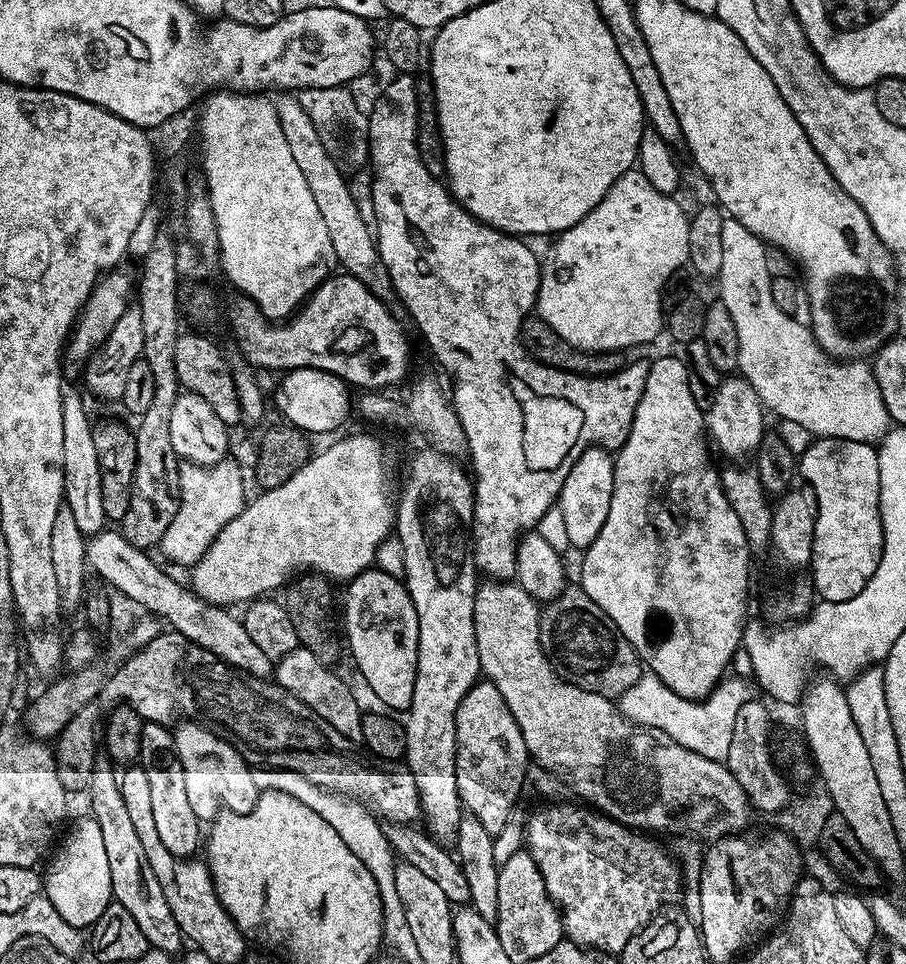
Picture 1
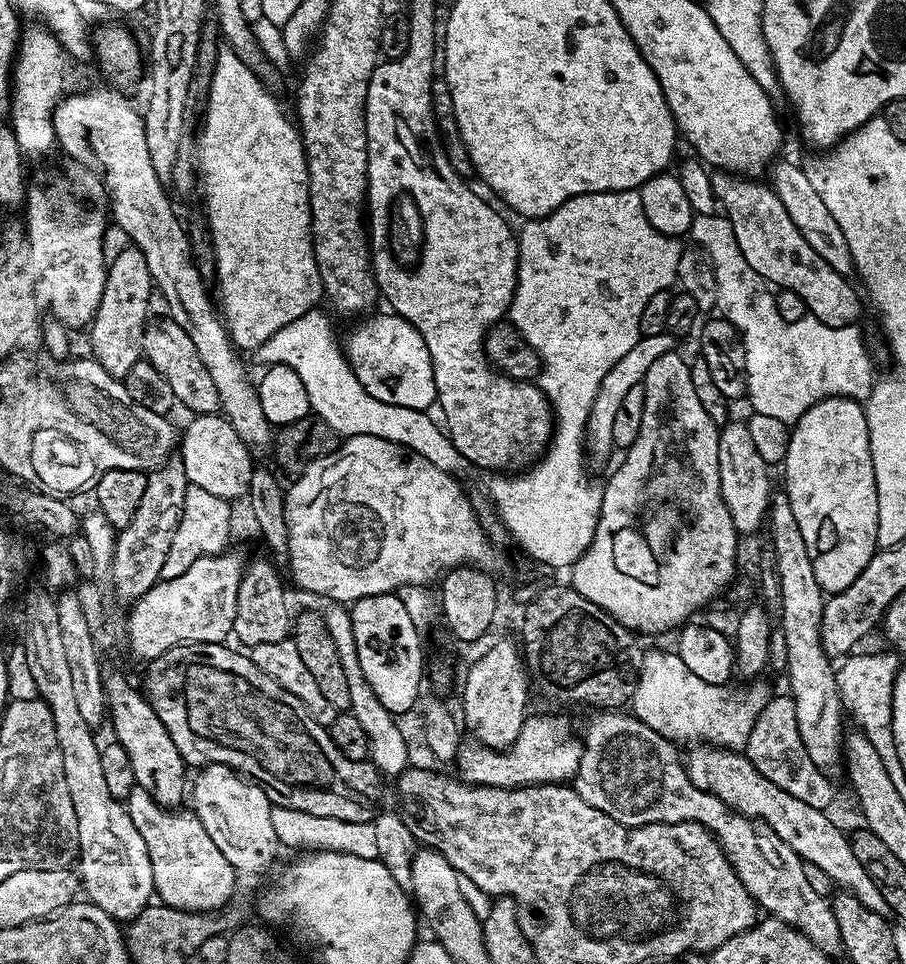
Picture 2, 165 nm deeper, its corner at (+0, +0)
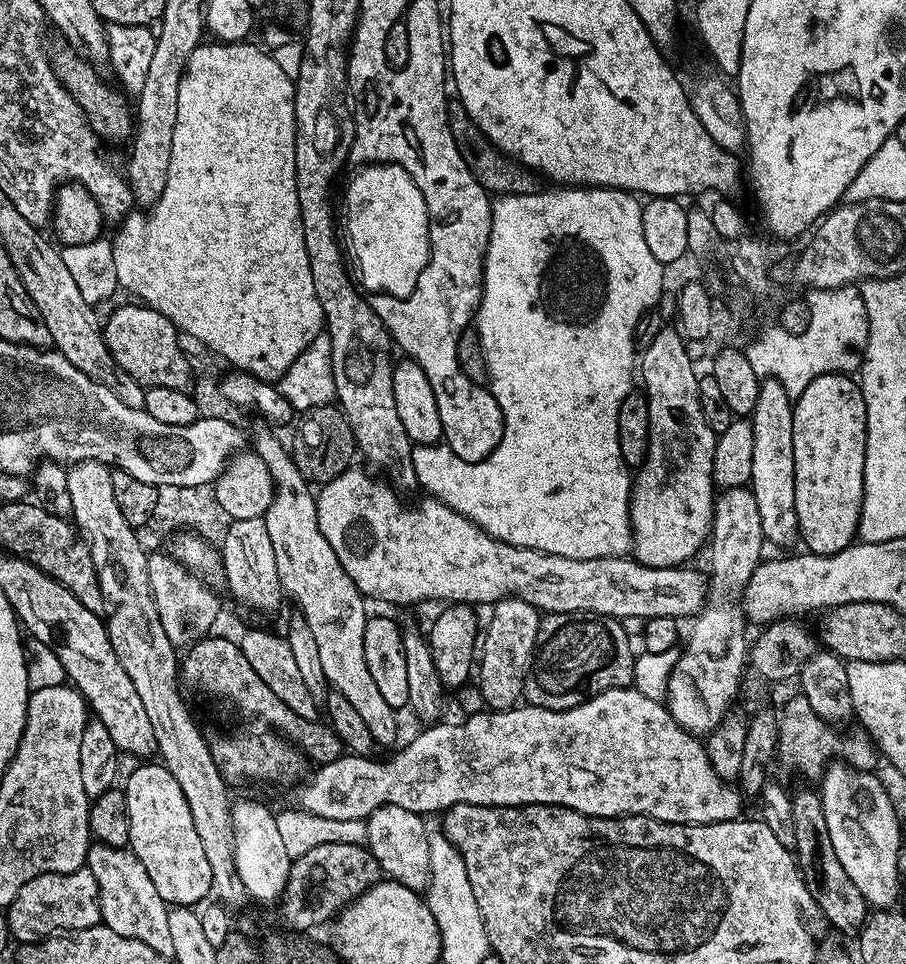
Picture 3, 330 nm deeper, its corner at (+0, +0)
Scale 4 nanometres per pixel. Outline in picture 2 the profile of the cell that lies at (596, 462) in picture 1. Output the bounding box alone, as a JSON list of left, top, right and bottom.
[585,331,680,463]

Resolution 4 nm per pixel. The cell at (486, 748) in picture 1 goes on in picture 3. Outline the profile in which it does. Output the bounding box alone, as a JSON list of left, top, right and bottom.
[478,596,542,710]

